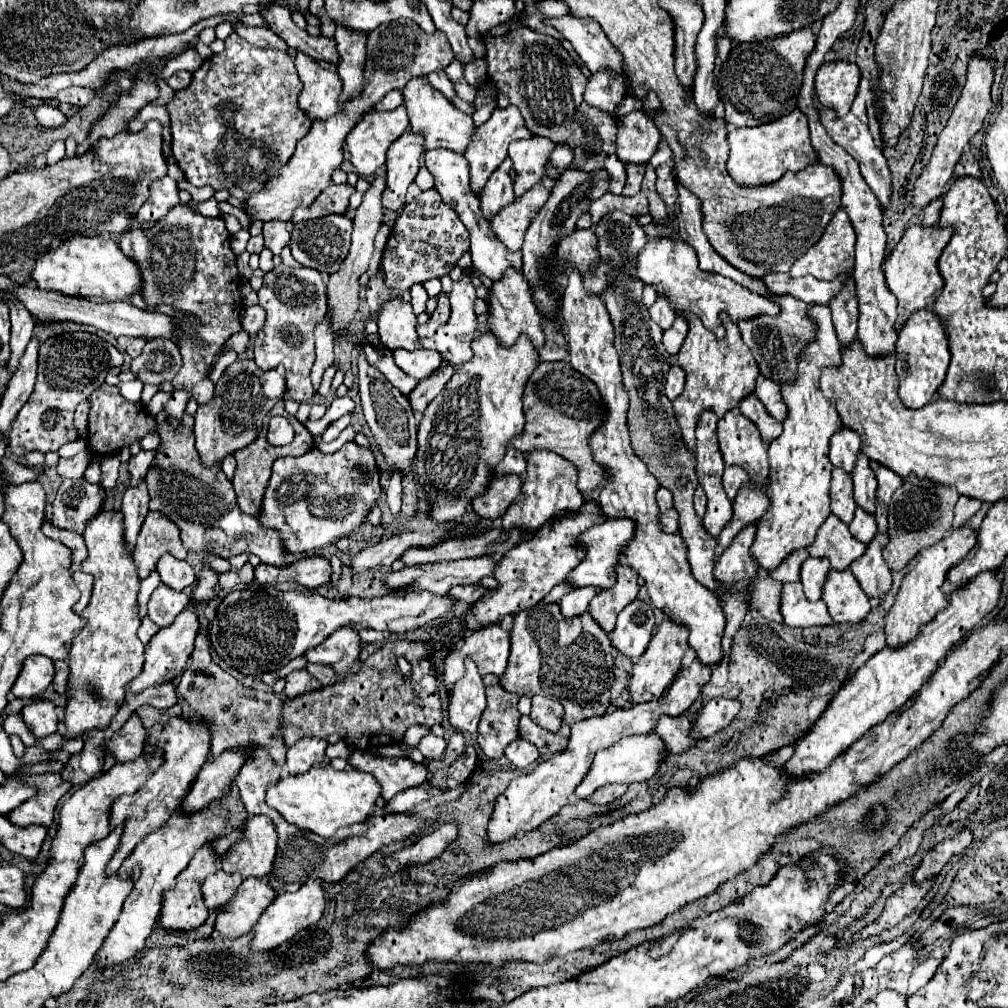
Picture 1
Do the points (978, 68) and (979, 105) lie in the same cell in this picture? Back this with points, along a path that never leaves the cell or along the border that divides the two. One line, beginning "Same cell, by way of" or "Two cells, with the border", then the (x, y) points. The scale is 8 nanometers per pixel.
Same cell, by way of (977, 87)

